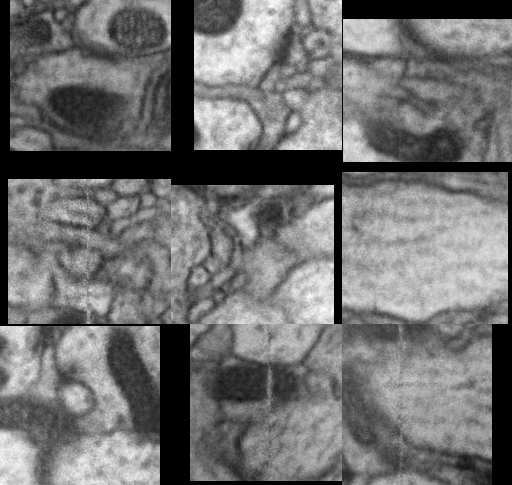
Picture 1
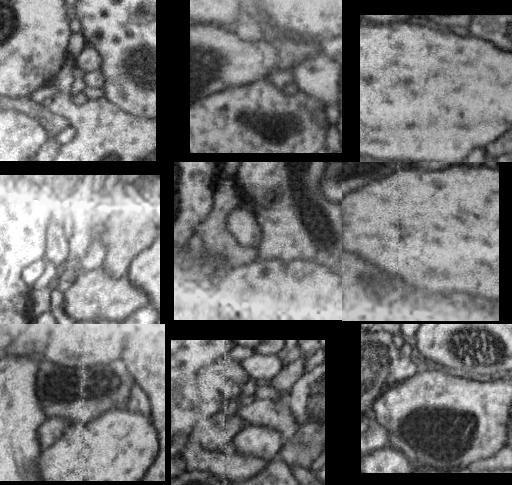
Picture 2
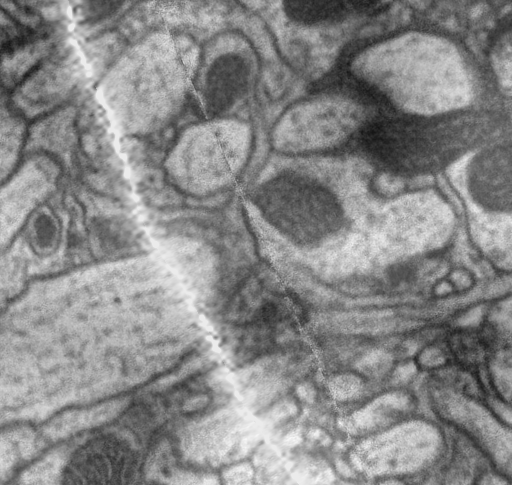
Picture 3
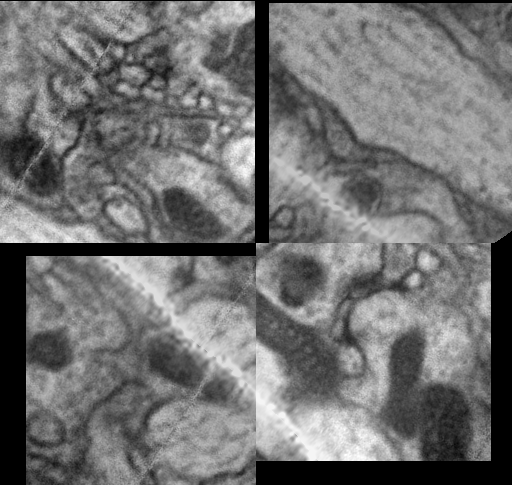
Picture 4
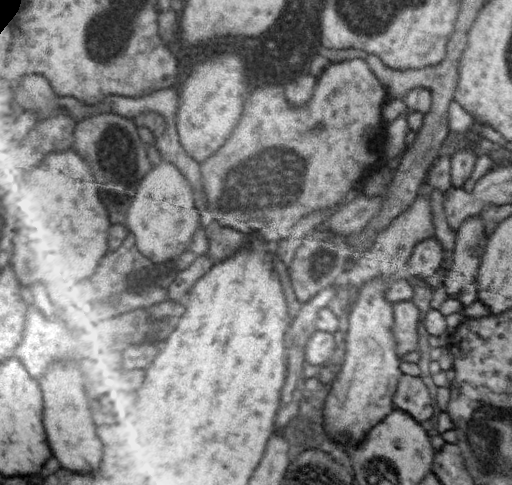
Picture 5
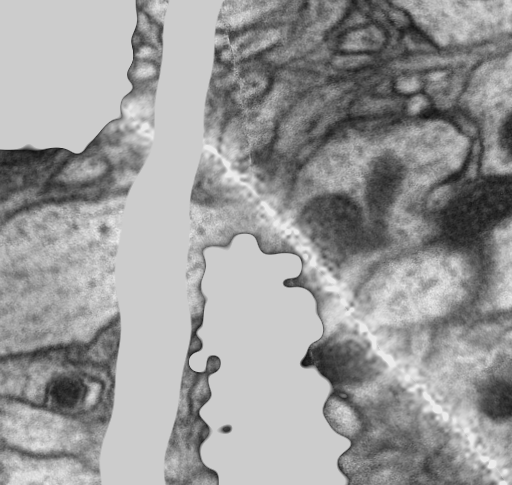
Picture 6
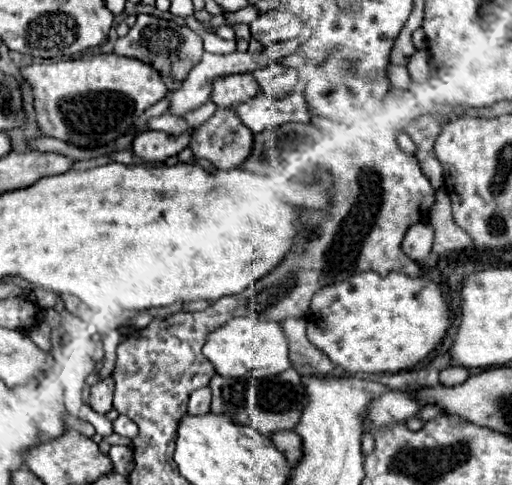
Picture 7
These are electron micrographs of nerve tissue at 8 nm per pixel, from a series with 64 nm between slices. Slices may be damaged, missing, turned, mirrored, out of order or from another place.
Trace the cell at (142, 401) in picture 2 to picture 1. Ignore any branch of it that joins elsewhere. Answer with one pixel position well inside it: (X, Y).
(321, 385)

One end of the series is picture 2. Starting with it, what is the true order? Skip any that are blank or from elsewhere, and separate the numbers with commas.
2, 7, 1, 4, 6, 5, 3

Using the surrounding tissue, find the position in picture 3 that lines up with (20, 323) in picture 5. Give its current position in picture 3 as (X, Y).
(53, 110)

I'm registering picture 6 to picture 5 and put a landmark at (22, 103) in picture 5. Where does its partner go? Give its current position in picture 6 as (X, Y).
(420, 457)

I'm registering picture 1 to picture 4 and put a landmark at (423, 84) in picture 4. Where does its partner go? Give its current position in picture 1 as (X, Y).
(434, 239)

